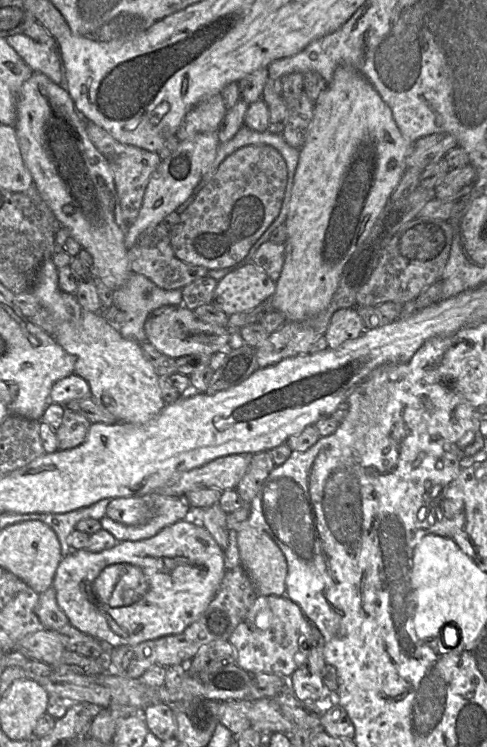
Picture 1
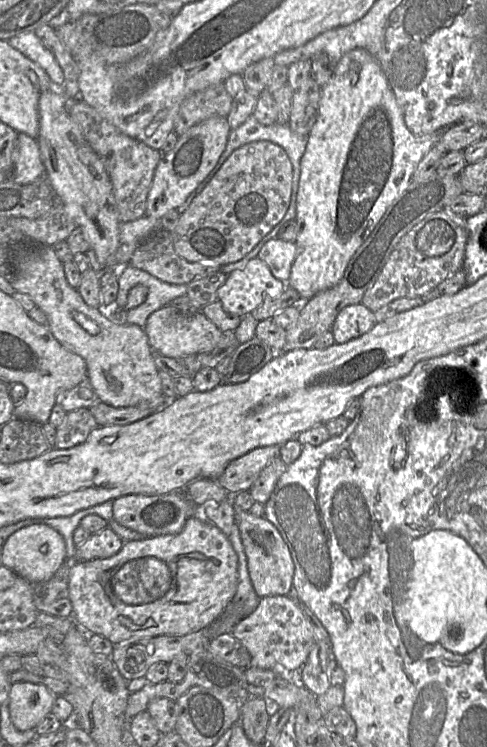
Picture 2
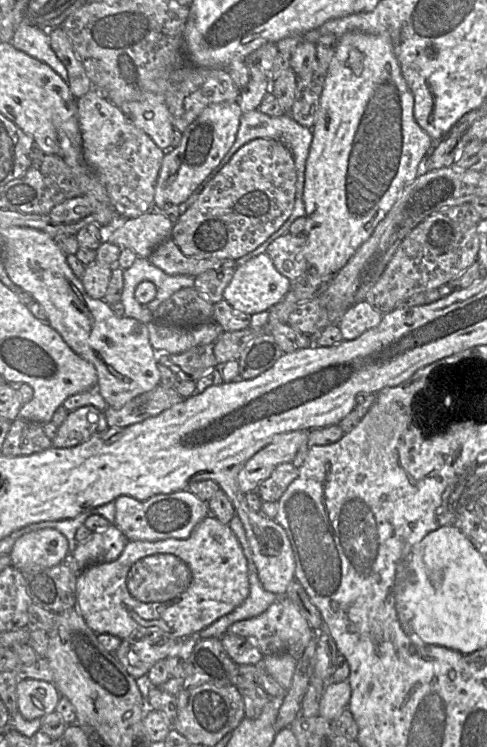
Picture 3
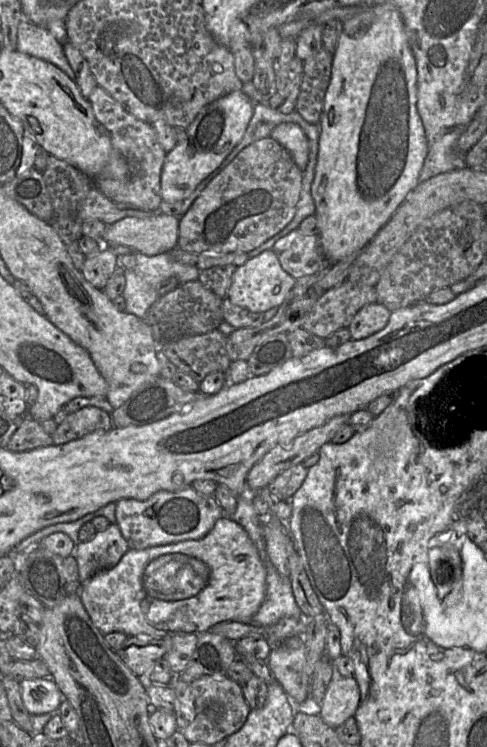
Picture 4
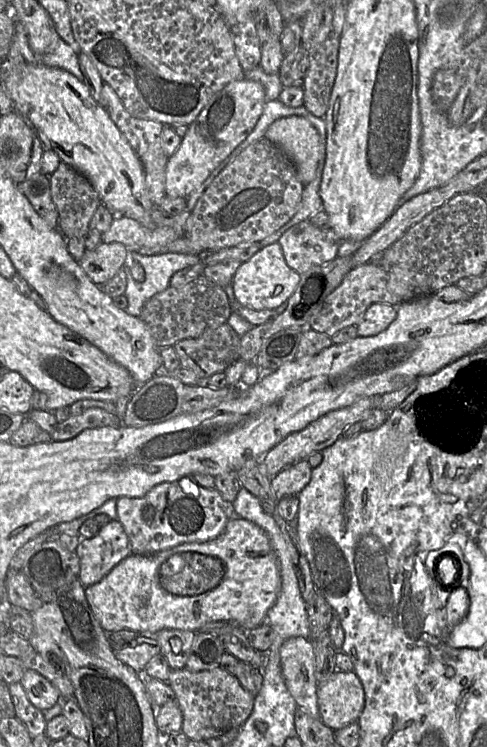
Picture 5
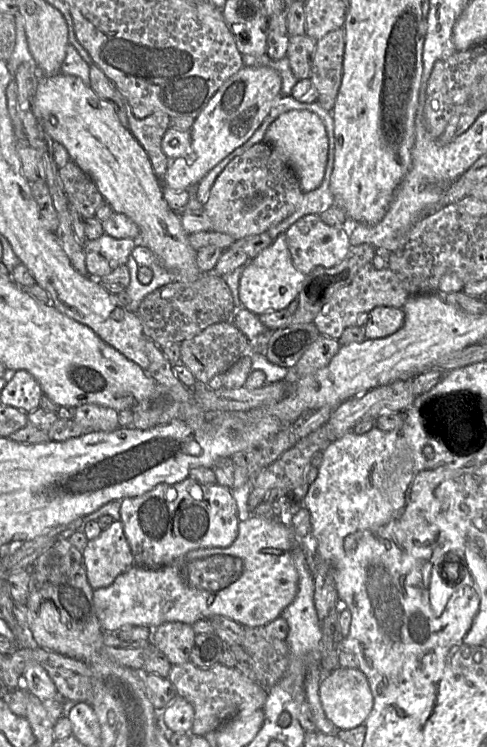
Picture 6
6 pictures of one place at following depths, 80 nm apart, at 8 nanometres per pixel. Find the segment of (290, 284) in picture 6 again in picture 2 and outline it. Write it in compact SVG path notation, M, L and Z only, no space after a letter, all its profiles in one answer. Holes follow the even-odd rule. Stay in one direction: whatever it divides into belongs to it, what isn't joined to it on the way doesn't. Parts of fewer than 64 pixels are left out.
M256 257L243 268L235 269L227 275L227 279L217 290L217 301L221 302L227 312L242 317L252 313L265 301L279 297L286 288L286 282L275 278L267 264Z

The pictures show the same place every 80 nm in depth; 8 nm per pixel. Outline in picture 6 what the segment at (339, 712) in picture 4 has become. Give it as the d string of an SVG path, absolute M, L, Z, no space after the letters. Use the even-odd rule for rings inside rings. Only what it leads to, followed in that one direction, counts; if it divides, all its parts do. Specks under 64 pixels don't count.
M338 667L320 681L319 696L326 717L337 730L350 730L365 723L373 709L373 694L366 675L358 668Z

